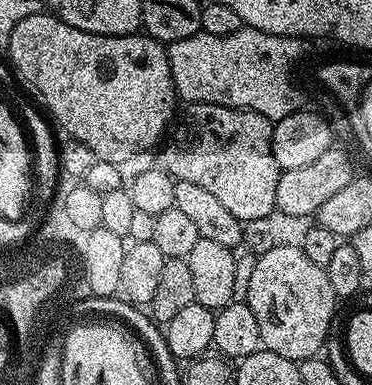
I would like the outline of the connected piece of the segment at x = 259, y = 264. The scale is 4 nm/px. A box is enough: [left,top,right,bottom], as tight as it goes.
[246,245,338,361]

